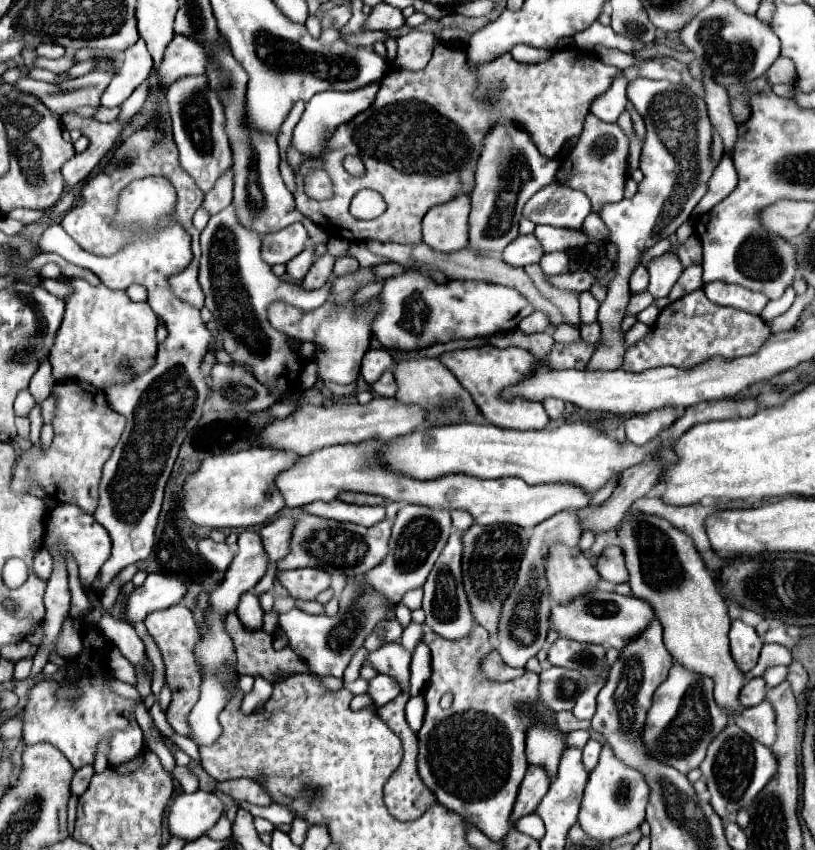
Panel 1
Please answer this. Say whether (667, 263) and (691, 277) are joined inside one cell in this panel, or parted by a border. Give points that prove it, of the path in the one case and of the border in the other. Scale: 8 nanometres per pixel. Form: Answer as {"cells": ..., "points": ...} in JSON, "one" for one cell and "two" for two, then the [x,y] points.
{"cells":"two","points":[[668,297],[670,290],[675,286],[675,283],[681,278],[680,274],[682,274],[682,272],[685,270],[685,267]]}

